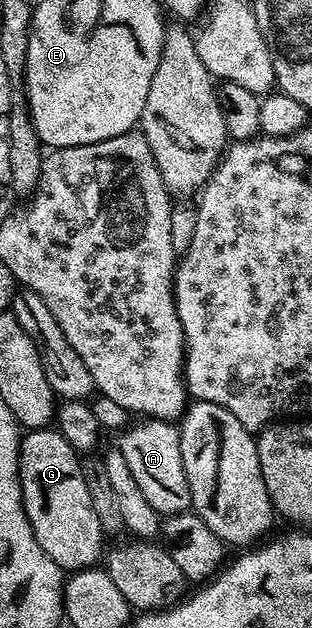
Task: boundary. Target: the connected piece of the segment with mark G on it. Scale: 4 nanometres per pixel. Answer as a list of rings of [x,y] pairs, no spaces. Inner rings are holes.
[[[54,427],[33,428],[22,433],[19,442],[19,485],[23,509],[29,518],[29,526],[33,526],[33,538],[37,538],[37,546],[41,546],[41,550],[64,570],[90,568],[101,560],[99,532],[83,517],[91,512],[91,488],[79,469],[79,460],[80,453],[69,446],[69,442],[65,442],[65,438]]]

